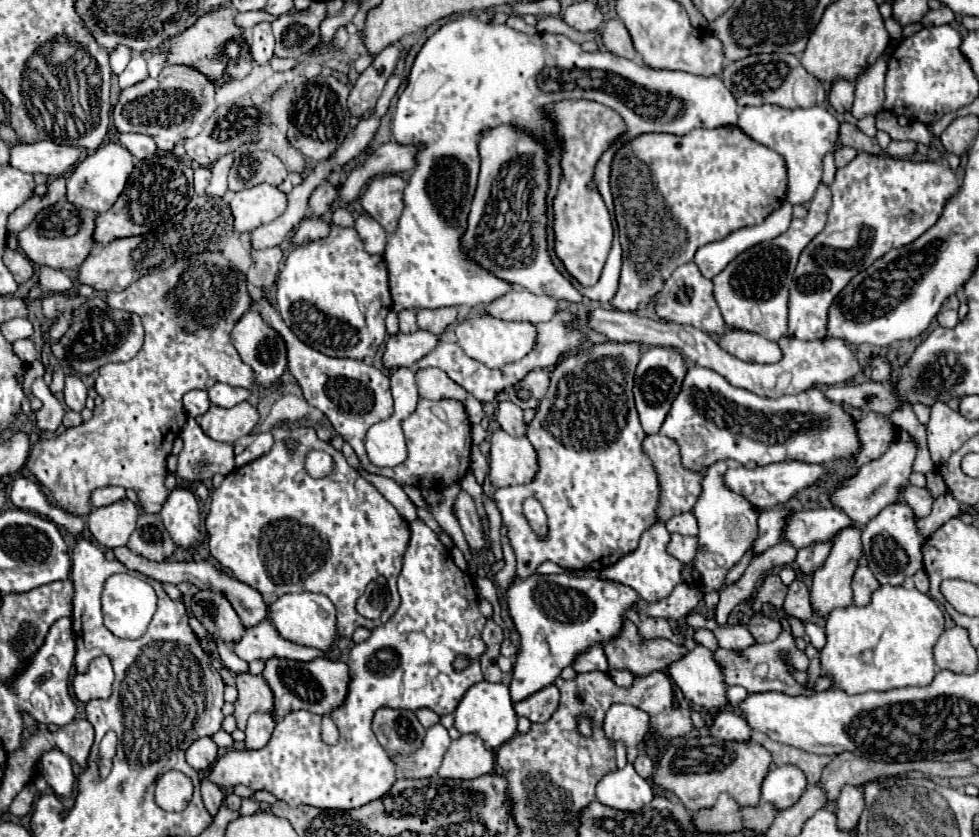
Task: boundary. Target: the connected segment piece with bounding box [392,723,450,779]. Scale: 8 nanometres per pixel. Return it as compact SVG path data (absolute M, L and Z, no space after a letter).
M440 723L432 725L430 729L426 729L426 737L420 749L416 749L412 755L406 755L406 757L404 755L392 757L396 765L396 777L398 779L426 779L426 777L436 775L448 747L450 747L448 731Z

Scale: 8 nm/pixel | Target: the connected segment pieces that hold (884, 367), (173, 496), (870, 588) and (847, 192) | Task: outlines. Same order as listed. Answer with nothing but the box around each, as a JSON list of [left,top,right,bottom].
[[872,357,890,383],[160,487,200,549],[852,567,878,605],[788,153,960,341]]

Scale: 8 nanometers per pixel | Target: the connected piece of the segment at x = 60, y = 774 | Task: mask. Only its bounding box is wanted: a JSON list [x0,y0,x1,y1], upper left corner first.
[40,749,76,797]

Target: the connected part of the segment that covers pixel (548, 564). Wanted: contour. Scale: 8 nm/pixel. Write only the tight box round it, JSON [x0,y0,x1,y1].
[536,561,578,575]

